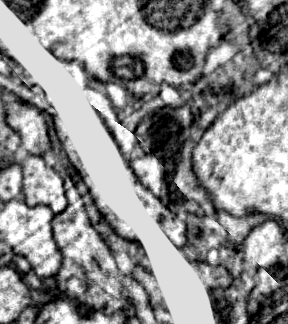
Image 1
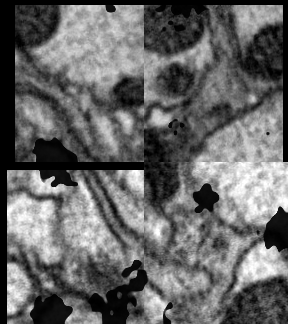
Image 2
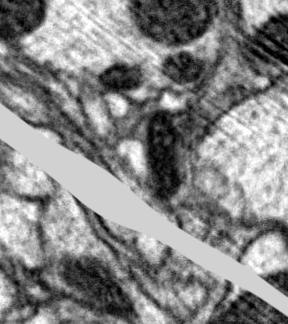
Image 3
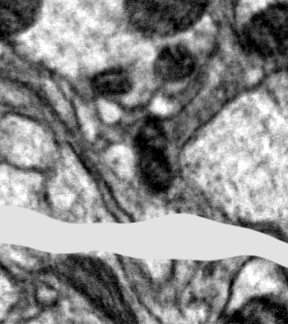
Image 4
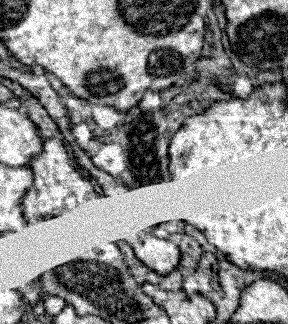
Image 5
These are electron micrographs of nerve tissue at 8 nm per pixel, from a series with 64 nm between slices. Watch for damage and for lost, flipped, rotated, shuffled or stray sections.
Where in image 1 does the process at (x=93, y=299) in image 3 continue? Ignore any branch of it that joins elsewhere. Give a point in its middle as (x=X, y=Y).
(x=90, y=272)

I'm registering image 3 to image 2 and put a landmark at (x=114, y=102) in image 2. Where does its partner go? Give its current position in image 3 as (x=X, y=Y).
(x=106, y=84)

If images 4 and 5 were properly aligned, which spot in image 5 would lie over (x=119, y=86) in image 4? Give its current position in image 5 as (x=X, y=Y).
(x=115, y=86)

